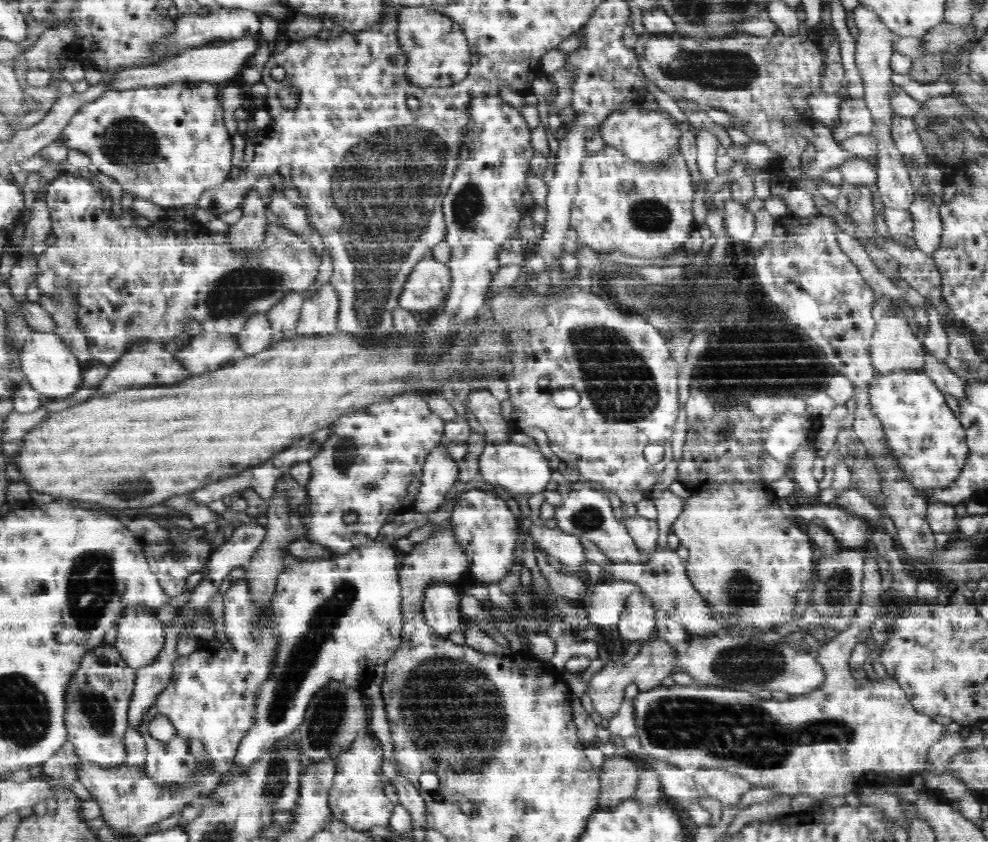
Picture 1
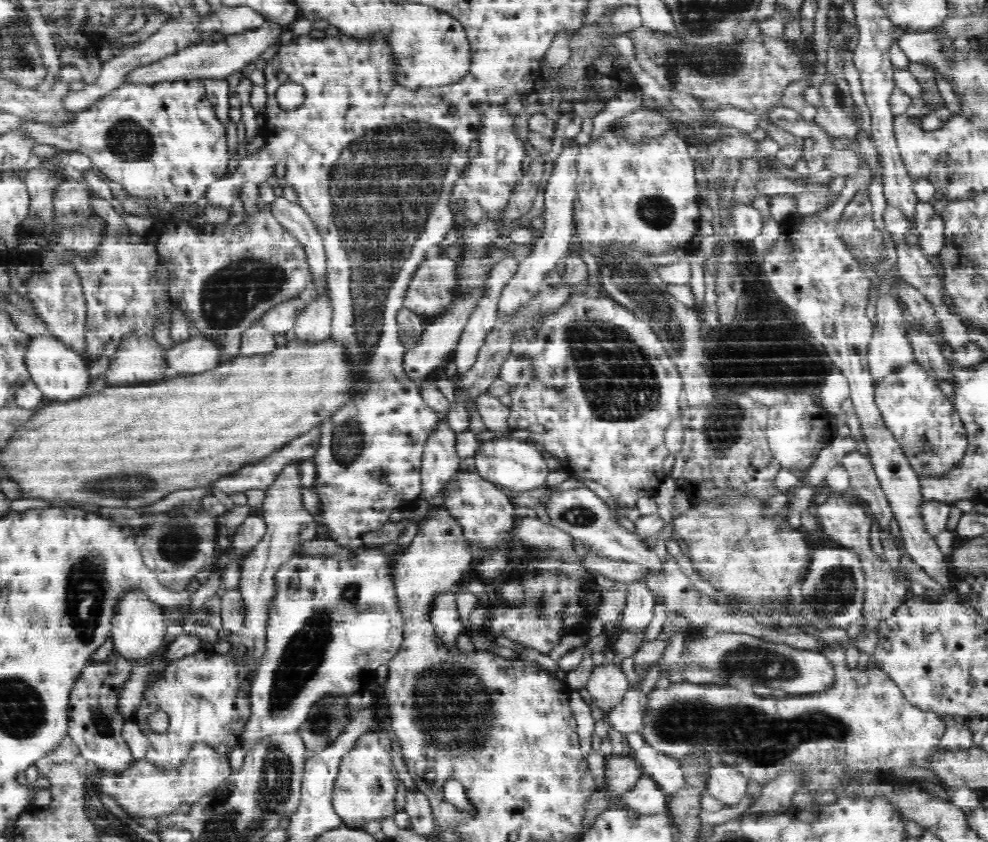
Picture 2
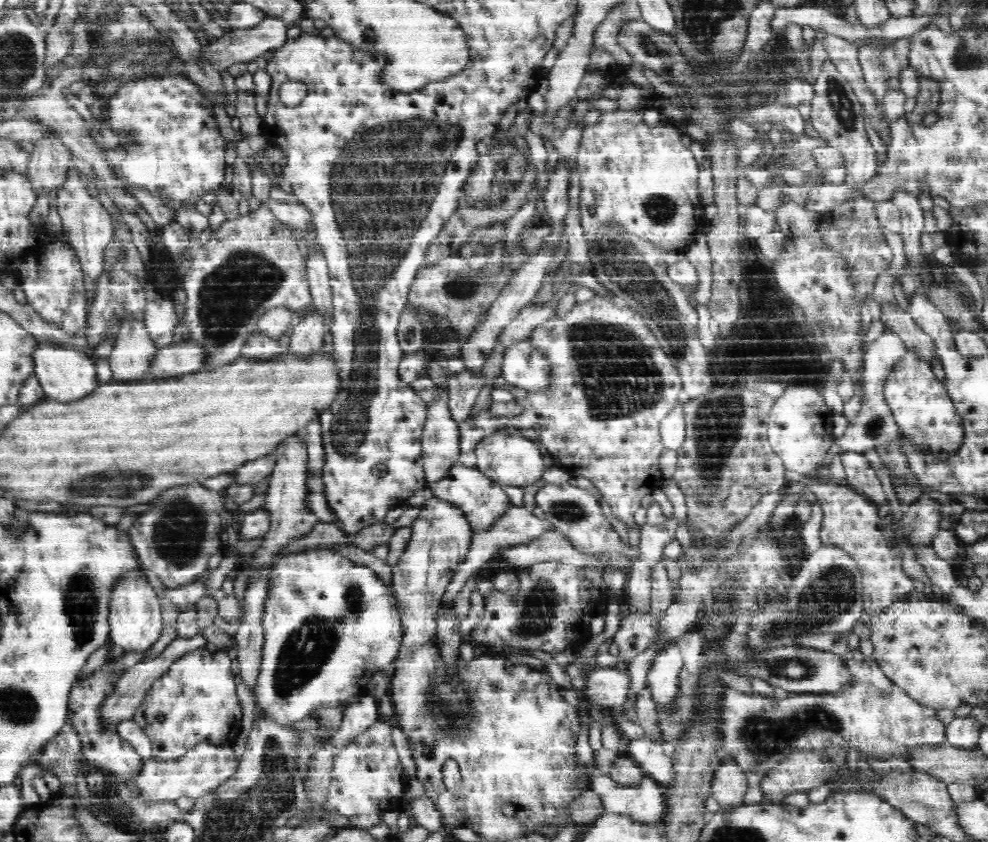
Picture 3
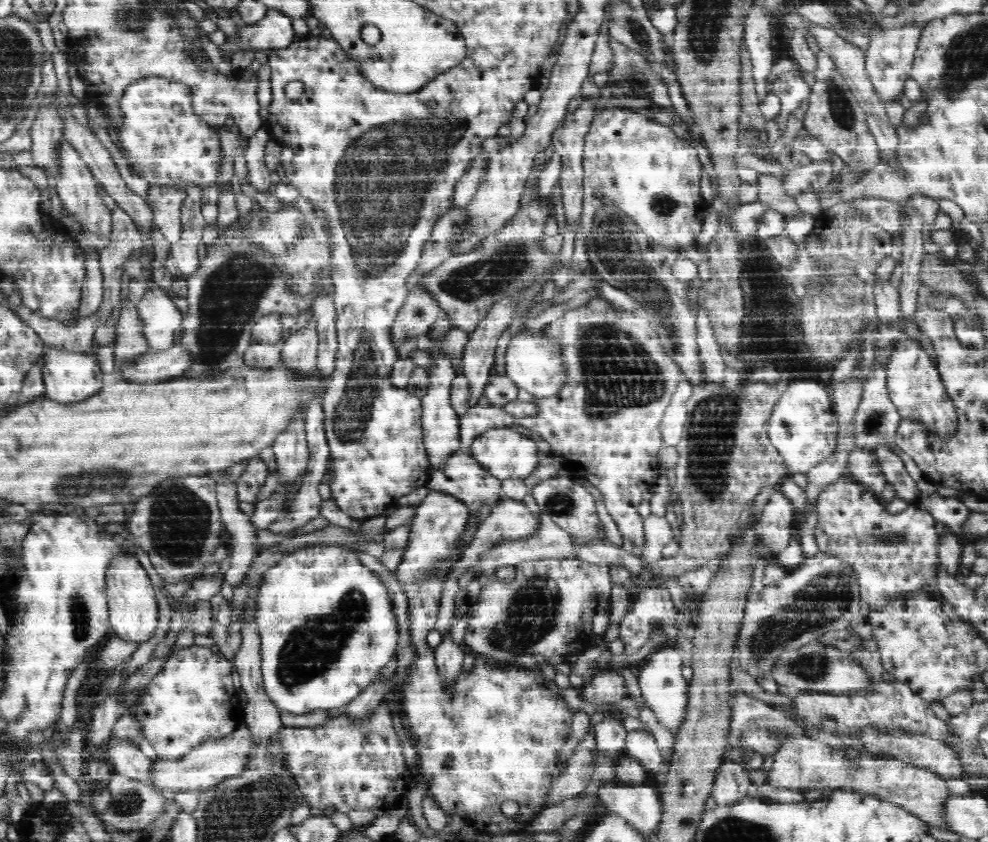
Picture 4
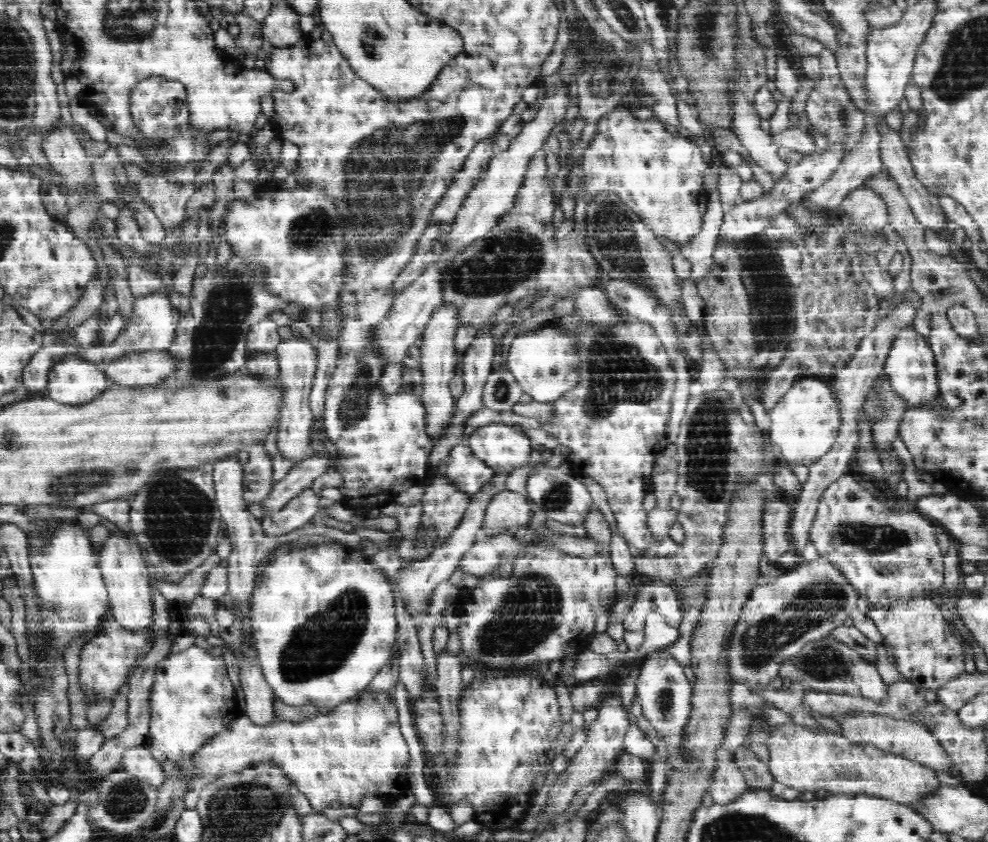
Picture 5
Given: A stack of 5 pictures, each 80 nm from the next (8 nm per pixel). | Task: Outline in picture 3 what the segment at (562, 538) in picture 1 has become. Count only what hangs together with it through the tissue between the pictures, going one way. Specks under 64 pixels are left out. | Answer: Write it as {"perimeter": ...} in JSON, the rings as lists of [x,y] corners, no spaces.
{"perimeter":[[[511,505],[510,508],[506,510],[506,514],[504,514],[498,522],[494,522],[494,526],[492,526],[490,530],[473,534],[470,550],[468,550],[466,558],[462,560],[462,564],[458,566],[458,570],[454,572],[450,584],[448,584],[446,592],[444,592],[442,609],[453,608],[452,599],[464,588],[466,580],[475,577],[482,568],[489,566],[492,558],[495,557],[501,547],[528,544],[528,542],[532,542],[532,540],[538,540],[538,538],[540,538],[542,534],[546,534],[546,532],[554,532],[555,529],[554,525],[551,525],[546,520],[538,519],[533,513],[525,509],[524,505]]]}

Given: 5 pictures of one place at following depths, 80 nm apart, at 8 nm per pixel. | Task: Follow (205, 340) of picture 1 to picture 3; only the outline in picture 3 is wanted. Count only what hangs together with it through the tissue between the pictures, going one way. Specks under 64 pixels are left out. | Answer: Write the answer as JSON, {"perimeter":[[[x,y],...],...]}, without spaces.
{"perimeter":[[[189,340],[157,349],[156,356],[150,362],[148,375],[151,380],[170,379],[202,372],[204,366],[206,351],[202,351],[198,343]]]}

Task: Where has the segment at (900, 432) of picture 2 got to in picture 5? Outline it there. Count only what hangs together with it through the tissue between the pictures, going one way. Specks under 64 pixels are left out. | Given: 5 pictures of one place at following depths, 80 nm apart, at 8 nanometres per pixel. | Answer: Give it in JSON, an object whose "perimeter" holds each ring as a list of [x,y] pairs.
{"perimeter":[[[912,326],[902,328],[895,337],[883,368],[889,377],[893,392],[905,400],[905,410],[914,408],[914,404],[922,404],[922,400],[934,400],[934,392],[938,392],[938,375],[936,375],[935,356],[929,342],[914,331]]]}

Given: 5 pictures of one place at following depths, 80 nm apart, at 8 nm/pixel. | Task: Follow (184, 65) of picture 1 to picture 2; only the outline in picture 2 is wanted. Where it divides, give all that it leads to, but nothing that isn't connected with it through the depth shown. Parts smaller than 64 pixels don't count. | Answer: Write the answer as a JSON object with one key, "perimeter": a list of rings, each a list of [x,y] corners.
{"perimeter":[[[265,21],[260,28],[244,31],[242,34],[228,34],[221,41],[202,42],[190,45],[188,48],[177,51],[172,56],[162,60],[139,66],[128,73],[124,83],[154,84],[156,81],[170,80],[198,80],[211,78],[212,80],[226,80],[234,72],[243,71],[248,63],[260,58],[260,55],[272,44],[280,43],[282,25]]]}

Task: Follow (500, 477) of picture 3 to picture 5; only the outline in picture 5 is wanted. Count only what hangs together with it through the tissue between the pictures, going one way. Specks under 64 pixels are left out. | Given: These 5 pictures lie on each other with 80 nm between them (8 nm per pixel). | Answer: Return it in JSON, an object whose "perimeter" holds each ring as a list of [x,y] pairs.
{"perimeter":[[[486,424],[472,432],[467,444],[476,458],[485,462],[494,472],[510,474],[524,468],[534,455],[531,440],[510,424]]]}

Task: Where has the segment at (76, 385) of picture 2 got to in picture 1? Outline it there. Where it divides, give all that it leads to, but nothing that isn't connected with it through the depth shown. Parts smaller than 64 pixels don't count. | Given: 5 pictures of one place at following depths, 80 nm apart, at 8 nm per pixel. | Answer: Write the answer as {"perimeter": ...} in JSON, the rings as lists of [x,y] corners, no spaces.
{"perimeter":[[[29,328],[22,336],[23,345],[20,356],[18,356],[18,365],[24,376],[24,382],[30,384],[34,390],[37,390],[45,400],[54,400],[66,398],[80,388],[80,382],[83,380],[80,360],[68,348],[67,344],[54,333],[40,332]]]}

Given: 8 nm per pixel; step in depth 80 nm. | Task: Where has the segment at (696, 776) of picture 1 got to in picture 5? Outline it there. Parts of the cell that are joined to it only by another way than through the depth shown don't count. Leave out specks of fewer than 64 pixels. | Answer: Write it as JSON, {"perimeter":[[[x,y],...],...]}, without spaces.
{"perimeter":[[[722,745],[716,750],[716,768],[709,787],[710,796],[716,804],[728,804],[750,789],[746,778],[736,765],[734,755]]]}

